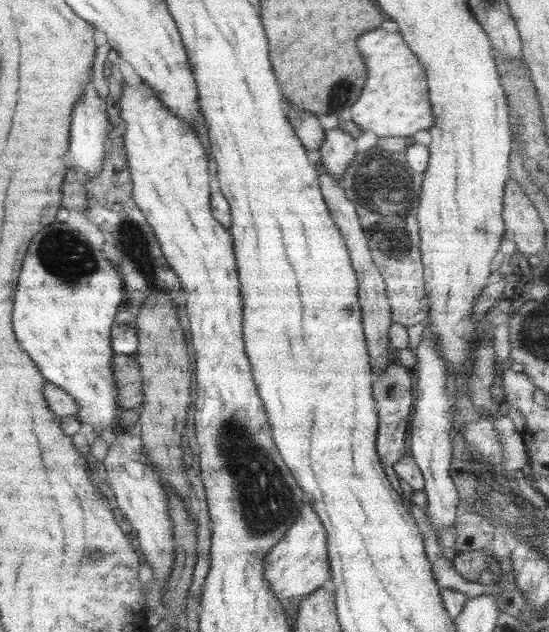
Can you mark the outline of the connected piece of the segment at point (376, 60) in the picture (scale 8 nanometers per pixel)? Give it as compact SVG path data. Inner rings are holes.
M370 30L360 36L360 52L364 54L368 66L368 80L360 92L358 102L351 106L352 122L362 131L374 132L378 138L413 136L419 130L434 126L432 103L428 99L426 71L418 57L412 53L402 33Z

